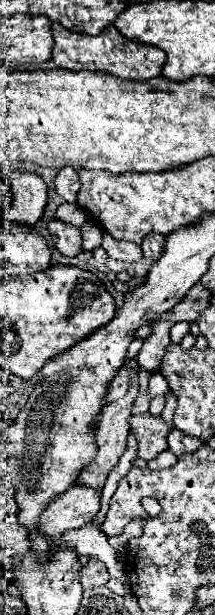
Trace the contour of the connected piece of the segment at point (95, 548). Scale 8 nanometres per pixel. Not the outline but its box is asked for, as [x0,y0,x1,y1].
[60,523,126,578]

